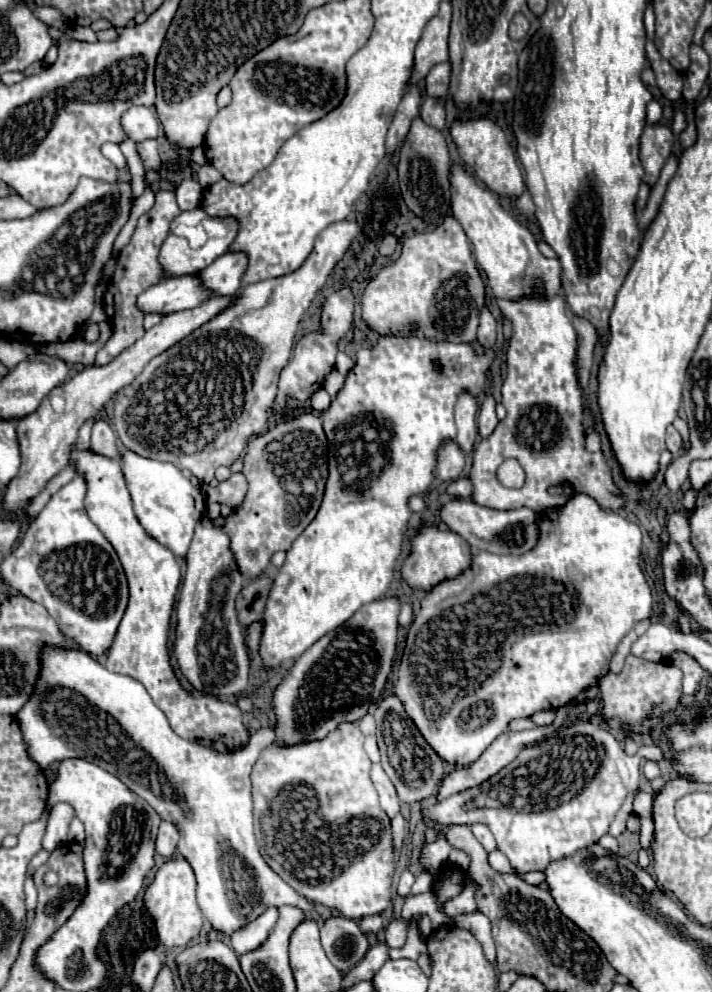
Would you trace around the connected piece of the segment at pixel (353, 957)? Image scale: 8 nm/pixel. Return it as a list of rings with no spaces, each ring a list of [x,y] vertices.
[[[342,915],[328,917],[320,929],[320,937],[328,959],[342,973],[350,971],[356,963],[360,963],[370,949],[368,939],[360,931],[358,923]]]

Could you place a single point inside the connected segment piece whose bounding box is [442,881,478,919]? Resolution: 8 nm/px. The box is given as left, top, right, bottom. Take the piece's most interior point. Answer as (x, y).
(464, 903)

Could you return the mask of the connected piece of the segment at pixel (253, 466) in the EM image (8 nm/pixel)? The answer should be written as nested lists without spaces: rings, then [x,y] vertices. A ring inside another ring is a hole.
[[[314,411],[298,413],[266,433],[250,439],[242,457],[242,473],[248,479],[244,503],[226,517],[224,529],[232,539],[232,553],[244,577],[258,577],[276,551],[288,551],[292,541],[310,525],[322,503],[328,477],[328,443],[322,421]],[[284,481],[294,481],[294,493],[286,491]]]

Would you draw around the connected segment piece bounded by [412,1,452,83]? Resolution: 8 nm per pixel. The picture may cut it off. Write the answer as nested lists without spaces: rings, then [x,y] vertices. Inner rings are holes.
[[[442,1],[438,15],[424,27],[424,35],[416,45],[412,83],[420,83],[434,65],[448,61],[450,19],[452,19],[452,5],[450,1]]]

